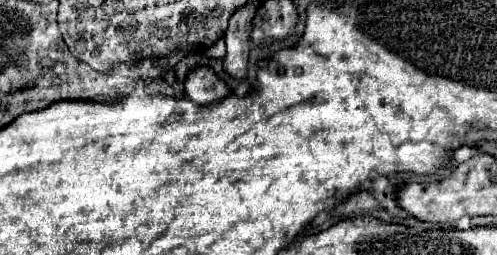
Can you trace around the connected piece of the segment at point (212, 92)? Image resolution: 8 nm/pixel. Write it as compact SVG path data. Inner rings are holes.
M196 68L186 78L186 96L198 106L210 106L230 94L230 88L210 70Z

